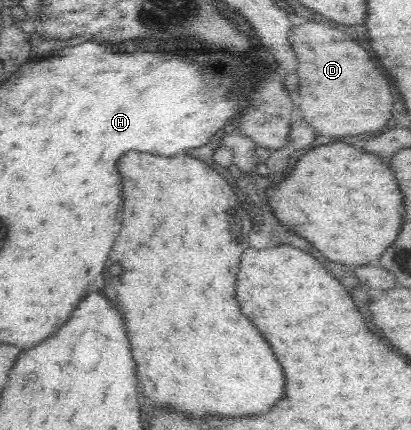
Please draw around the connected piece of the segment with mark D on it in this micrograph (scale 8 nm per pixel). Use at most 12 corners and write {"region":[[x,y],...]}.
{"region":[[292,28],[299,110],[316,134],[376,132],[394,96],[354,40]]}

